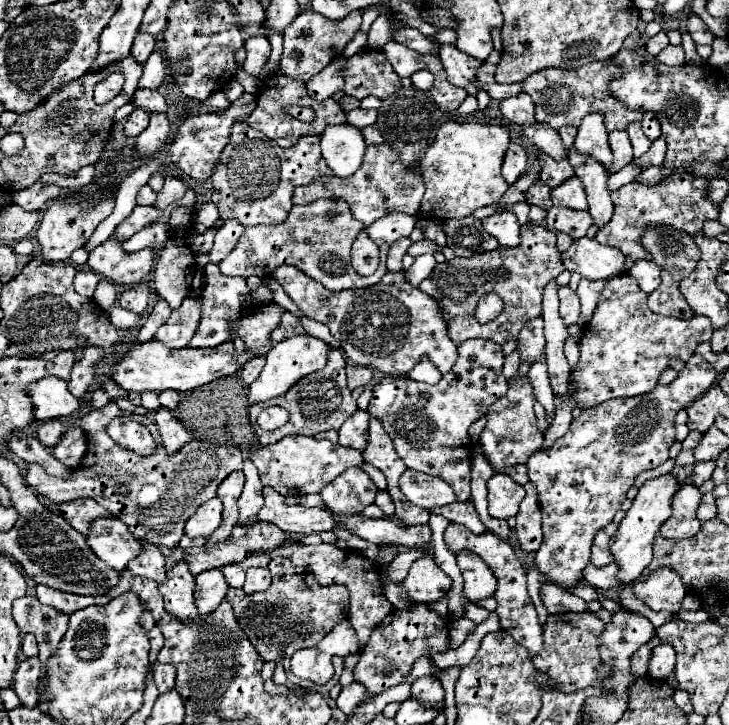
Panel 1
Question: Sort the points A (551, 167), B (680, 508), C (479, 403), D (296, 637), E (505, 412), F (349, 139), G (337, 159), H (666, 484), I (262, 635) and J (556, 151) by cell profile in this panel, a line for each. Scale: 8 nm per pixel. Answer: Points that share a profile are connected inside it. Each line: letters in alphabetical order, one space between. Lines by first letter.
A
B
C
D I
E
F G
H
J

